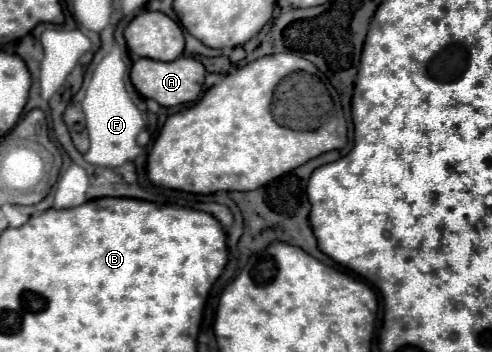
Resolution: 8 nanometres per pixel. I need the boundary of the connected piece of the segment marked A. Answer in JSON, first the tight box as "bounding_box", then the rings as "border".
{"bounding_box":[130,56,206,108],"border":[[[180,56],[172,62],[158,62],[158,60],[148,60],[148,58],[138,58],[132,64],[132,70],[130,70],[130,80],[132,80],[134,88],[138,90],[138,94],[142,94],[144,98],[152,98],[160,106],[166,106],[166,108],[194,102],[202,92],[204,76],[206,76],[204,66],[198,60],[188,58],[188,56]]]}

